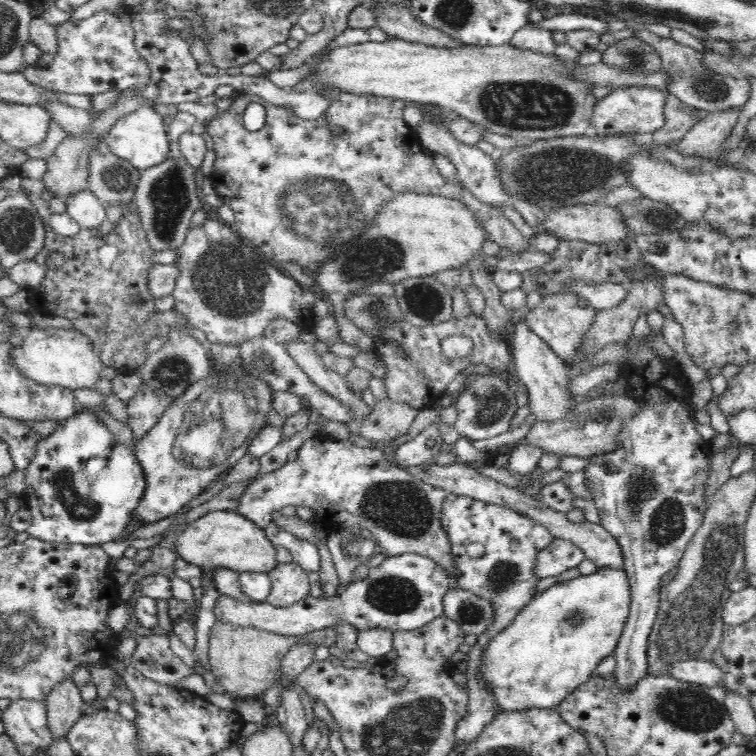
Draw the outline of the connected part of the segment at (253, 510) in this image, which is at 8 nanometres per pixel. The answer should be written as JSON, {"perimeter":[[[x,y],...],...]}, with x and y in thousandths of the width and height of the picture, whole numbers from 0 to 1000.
{"perimeter":[[[426,574],[403,582],[394,595],[394,606],[378,610],[373,619],[340,627],[331,640],[325,640],[323,653],[317,656],[317,667],[310,676],[320,680],[344,698],[351,700],[361,688],[360,677],[372,675],[376,669],[386,667],[392,671],[405,669],[417,680],[415,693],[433,701],[458,701],[460,696],[472,696],[488,701],[500,717],[500,730],[511,737],[534,731],[550,731],[569,738],[575,746],[582,747],[594,765],[594,778],[606,778],[603,766],[603,741],[595,728],[595,713],[587,704],[582,692],[585,667],[591,652],[585,646],[577,646],[561,636],[554,630],[548,630],[536,620],[520,614],[508,602],[503,590],[488,593],[470,590],[460,582],[431,582]]]}

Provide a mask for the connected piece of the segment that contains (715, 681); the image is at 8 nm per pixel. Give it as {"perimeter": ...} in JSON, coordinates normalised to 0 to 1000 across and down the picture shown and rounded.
{"perimeter":[[[915,870],[890,873],[885,884],[881,881],[881,889],[897,899],[926,907],[956,907],[955,888],[938,873],[927,874]]]}

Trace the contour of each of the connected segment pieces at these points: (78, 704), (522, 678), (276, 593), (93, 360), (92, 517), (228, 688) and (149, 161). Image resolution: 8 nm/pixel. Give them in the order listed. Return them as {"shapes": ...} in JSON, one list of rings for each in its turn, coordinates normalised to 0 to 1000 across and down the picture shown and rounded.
{"shapes":[[[[95,898],[78,902],[61,926],[62,959],[70,979],[87,974],[95,959],[110,946],[112,927]]],[[[795,751],[780,761],[743,769],[704,790],[681,819],[642,854],[636,897],[661,940],[734,937],[767,905],[778,902],[800,868],[810,865],[831,820],[835,780],[825,754]]],[[[369,746],[356,754],[358,782],[353,795],[366,803],[378,803],[402,794],[410,787],[410,759],[394,746]]],[[[40,434],[30,443],[29,458],[16,459],[13,475],[16,483],[34,500],[46,503],[50,508],[77,509],[94,517],[101,515],[120,515],[130,505],[134,489],[139,485],[127,463],[124,452],[104,438],[85,437],[85,434]]],[[[103,541],[95,553],[78,560],[66,577],[49,582],[48,601],[30,624],[30,660],[44,683],[44,692],[36,701],[38,709],[66,718],[112,721],[134,721],[167,712],[177,700],[175,679],[192,649],[192,624],[177,603],[177,597],[156,585],[153,577],[116,542]]],[[[287,820],[284,827],[278,831],[275,854],[278,886],[286,901],[296,907],[298,917],[306,922],[317,925],[343,923],[366,898],[368,884],[372,882],[372,876],[382,858],[399,845],[407,845],[409,852],[417,852],[421,856],[426,852],[437,856],[444,849],[444,832],[431,829],[402,841],[385,843],[341,833],[335,828],[320,831]]],[[[185,142],[172,151],[160,153],[151,167],[140,176],[139,187],[146,198],[161,212],[169,213],[175,220],[190,225],[212,217],[224,206],[222,169],[214,163],[212,153],[201,142]]]]}

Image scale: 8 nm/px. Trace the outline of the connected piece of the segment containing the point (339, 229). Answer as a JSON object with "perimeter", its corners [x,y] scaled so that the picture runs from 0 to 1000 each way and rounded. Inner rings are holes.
{"perimeter":[[[423,119],[421,120],[426,128],[437,131],[437,140],[431,143],[431,148],[417,156],[415,159],[402,157],[389,152],[386,144],[380,140],[365,140],[366,146],[354,146],[351,149],[351,167],[340,173],[331,173],[325,171],[323,163],[320,163],[320,153],[323,153],[324,143],[331,135],[343,135],[349,138],[354,143],[354,138],[347,132],[347,128],[336,124],[320,124],[315,127],[312,132],[304,135],[300,147],[287,148],[279,161],[272,167],[274,175],[282,183],[282,197],[284,198],[286,210],[283,213],[282,226],[275,235],[280,238],[280,243],[286,251],[286,266],[288,269],[300,269],[304,271],[311,283],[311,296],[308,303],[315,308],[328,323],[339,328],[356,347],[362,348],[370,356],[376,345],[392,347],[397,351],[399,360],[403,364],[413,365],[422,353],[426,345],[430,345],[434,340],[442,339],[444,328],[450,321],[459,321],[460,317],[472,313],[489,295],[492,290],[496,290],[497,282],[505,275],[508,269],[512,269],[520,259],[533,254],[550,254],[560,258],[582,258],[590,262],[607,265],[612,267],[623,279],[624,283],[634,291],[636,302],[639,302],[647,317],[656,320],[664,328],[665,335],[685,333],[701,333],[706,329],[705,325],[698,321],[698,316],[692,311],[675,290],[669,288],[669,284],[661,279],[661,276],[646,272],[639,267],[635,267],[626,257],[624,253],[614,249],[608,242],[595,242],[585,234],[582,226],[573,220],[573,212],[565,197],[557,193],[554,180],[548,169],[540,167],[532,156],[534,143],[534,132],[526,132],[521,130],[508,130],[503,127],[495,127],[493,124],[460,124],[451,119]],[[444,168],[450,168],[452,180],[446,180],[440,172]]]}

